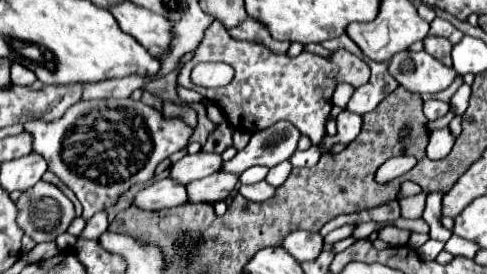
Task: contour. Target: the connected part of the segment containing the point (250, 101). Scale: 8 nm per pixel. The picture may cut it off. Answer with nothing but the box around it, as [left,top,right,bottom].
[177,22,369,144]

